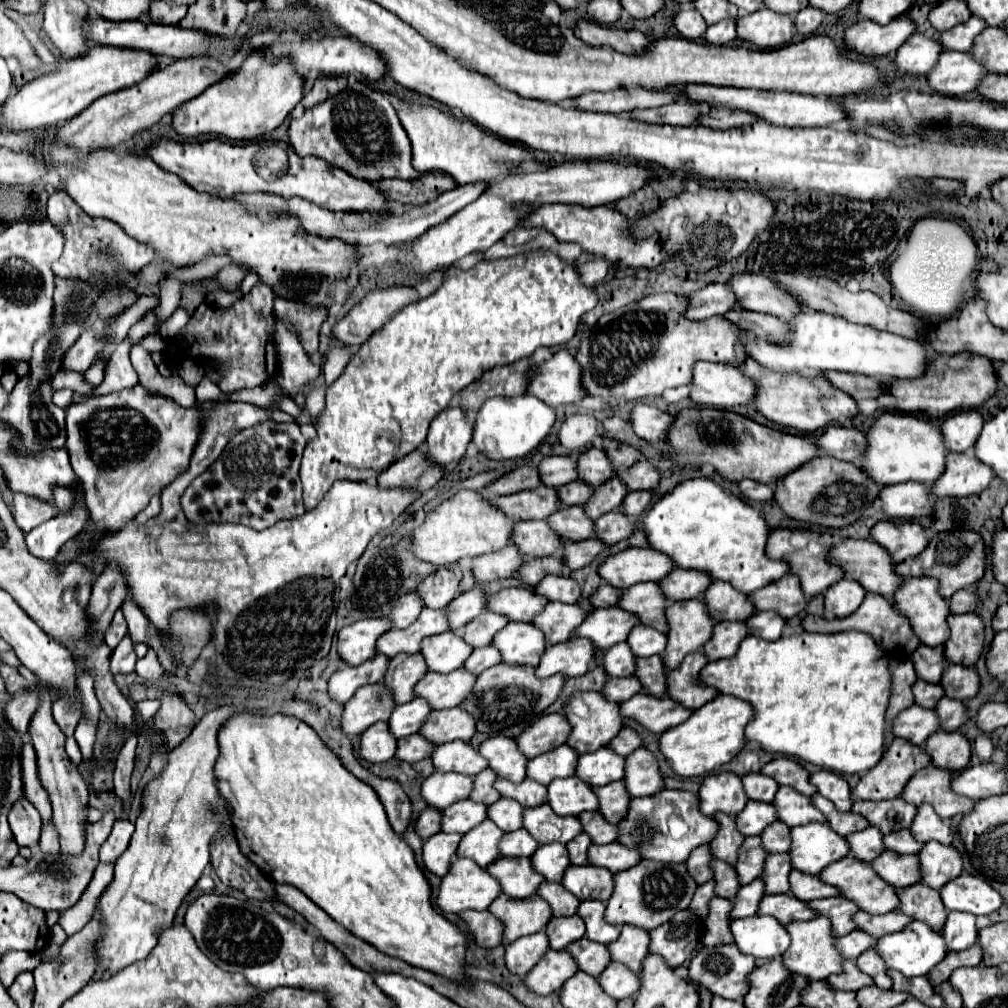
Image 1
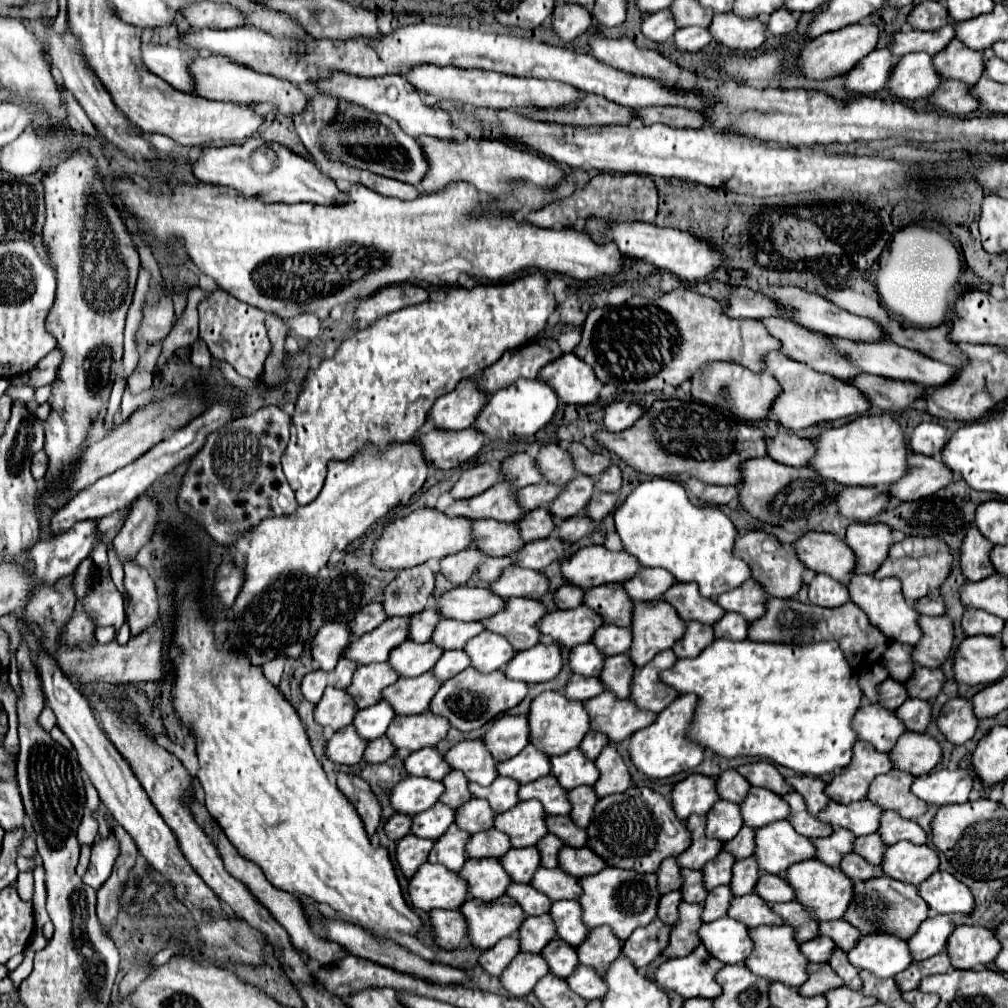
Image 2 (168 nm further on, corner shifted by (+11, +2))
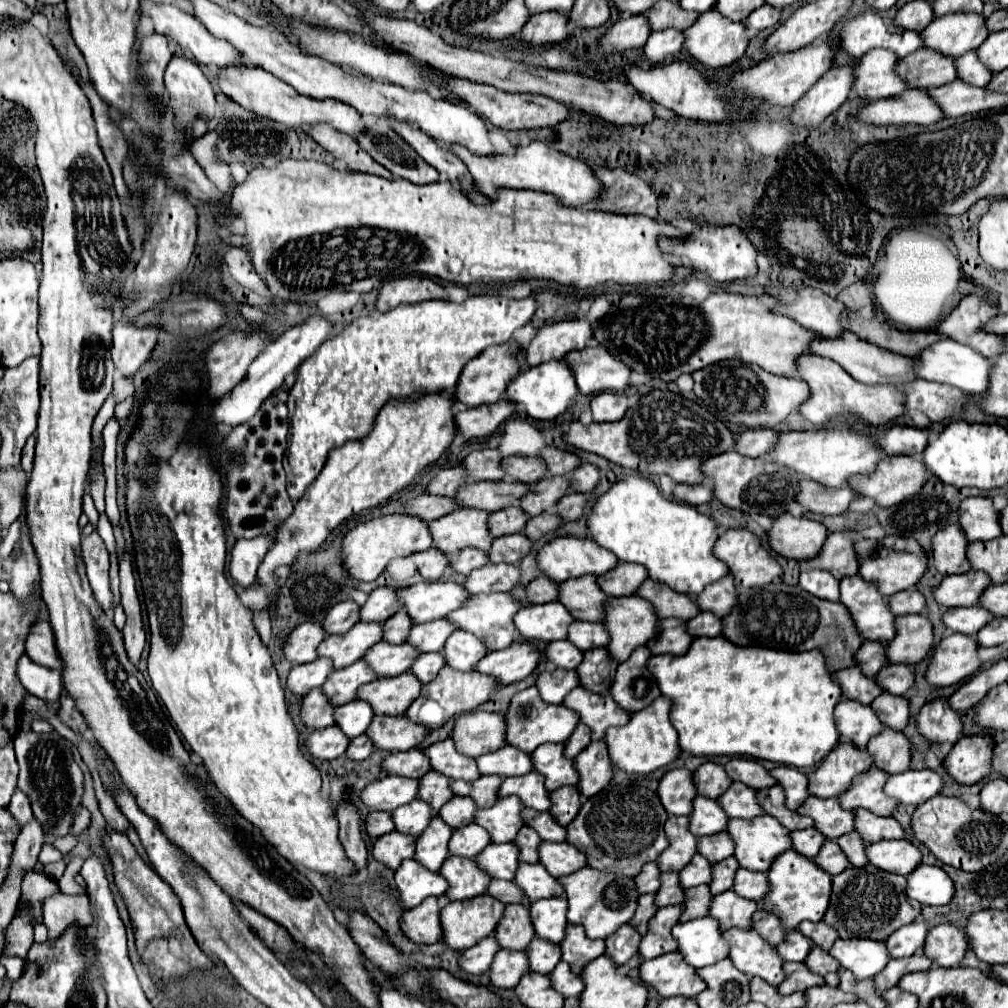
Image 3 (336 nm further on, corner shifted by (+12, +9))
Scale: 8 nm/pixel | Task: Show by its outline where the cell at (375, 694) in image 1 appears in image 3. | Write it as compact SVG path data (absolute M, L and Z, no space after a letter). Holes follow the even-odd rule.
M311 689L303 701L301 701L301 723L315 731L315 729L325 729L329 725L333 725L333 705L329 705L327 697L323 697L323 691Z

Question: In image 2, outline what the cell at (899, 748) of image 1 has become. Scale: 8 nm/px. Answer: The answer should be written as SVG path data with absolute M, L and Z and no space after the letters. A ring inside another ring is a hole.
M856 742L852 764L836 772L828 784L828 798L834 802L858 802L868 796L872 780L880 774L888 774L894 768L888 752L878 752L870 742Z

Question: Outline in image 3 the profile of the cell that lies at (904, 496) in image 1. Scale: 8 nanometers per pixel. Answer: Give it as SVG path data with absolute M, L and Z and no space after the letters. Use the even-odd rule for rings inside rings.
M807 479L799 481L799 493L795 495L797 503L801 503L809 513L817 515L841 515L855 497L857 495L849 487L823 489L823 485L815 485L815 481Z

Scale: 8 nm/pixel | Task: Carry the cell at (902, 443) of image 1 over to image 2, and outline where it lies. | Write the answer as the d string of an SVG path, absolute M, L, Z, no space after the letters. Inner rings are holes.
M870 414L822 432L818 436L818 454L816 460L812 460L812 468L818 470L820 476L846 486L890 488L908 474L908 456L910 448L902 426L890 414Z

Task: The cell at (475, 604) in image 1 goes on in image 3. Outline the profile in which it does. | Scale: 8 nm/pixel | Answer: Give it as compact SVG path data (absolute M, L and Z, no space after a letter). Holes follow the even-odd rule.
M397 611L393 617L389 617L387 623L383 623L383 641L391 645L405 643L411 627L413 627L413 621L407 617L407 613Z

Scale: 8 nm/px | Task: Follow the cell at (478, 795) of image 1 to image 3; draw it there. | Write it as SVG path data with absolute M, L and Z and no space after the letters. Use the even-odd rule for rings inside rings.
M429 771L429 773L425 773L423 779L419 779L417 797L421 797L421 801L431 805L433 815L437 815L439 809L453 797L449 783L451 783L451 779L443 777L441 773L435 773L435 771Z

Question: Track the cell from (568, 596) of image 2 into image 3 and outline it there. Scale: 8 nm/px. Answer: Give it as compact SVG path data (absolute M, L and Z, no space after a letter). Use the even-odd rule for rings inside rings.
M545 575L535 577L525 587L525 593L527 593L527 601L529 603L549 603L549 601L555 601L557 595L559 595L557 585L549 577L545 577Z

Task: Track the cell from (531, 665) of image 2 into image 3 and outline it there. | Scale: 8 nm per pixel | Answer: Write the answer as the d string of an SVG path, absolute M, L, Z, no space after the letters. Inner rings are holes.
M513 641L509 647L487 653L473 669L493 677L501 687L525 679L539 661L539 651L529 641Z

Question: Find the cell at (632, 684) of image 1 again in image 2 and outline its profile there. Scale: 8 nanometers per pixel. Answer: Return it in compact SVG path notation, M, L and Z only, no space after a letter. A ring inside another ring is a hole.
M574 674L566 686L566 696L570 700L590 700L598 694L602 694L606 688L602 684L600 678L586 678L586 676L580 676L580 674Z

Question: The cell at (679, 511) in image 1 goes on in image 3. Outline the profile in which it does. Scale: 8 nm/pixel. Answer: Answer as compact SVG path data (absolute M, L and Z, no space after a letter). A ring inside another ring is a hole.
M631 475L617 481L605 495L597 499L587 517L591 539L617 555L619 561L639 563L647 569L647 577L669 585L677 593L699 595L709 583L719 581L729 569L715 559L711 549L717 541L717 525L695 507L667 501L653 481Z

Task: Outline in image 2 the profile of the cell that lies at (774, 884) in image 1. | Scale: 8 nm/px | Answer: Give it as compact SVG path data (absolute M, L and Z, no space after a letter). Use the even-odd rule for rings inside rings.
M754 856L738 860L736 868L732 868L732 884L730 884L732 894L734 896L752 894L760 876L762 876L762 872L760 872L758 860Z

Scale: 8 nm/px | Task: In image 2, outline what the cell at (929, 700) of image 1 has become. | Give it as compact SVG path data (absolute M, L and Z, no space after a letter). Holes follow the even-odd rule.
M888 678L884 684L880 684L880 702L882 702L882 706L896 710L908 698L910 698L910 694L908 694L906 686L900 684L898 680Z

